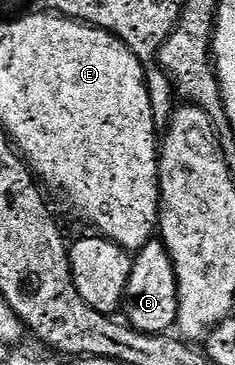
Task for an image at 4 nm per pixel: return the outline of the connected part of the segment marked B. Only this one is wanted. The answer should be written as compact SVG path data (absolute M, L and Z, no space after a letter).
M159 239L147 241L141 249L135 250L134 253L130 279L124 288L123 320L140 333L167 334L175 326L177 315L178 287L176 286L176 272L171 259L168 258L168 249L163 241Z

